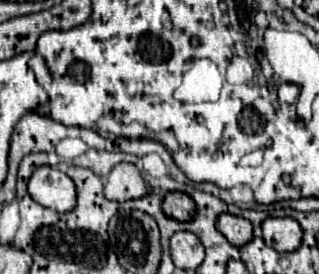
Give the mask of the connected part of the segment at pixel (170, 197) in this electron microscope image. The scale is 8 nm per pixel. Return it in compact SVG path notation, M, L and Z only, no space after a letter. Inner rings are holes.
M168 192L162 200L162 210L168 218L174 220L190 220L196 212L194 200L184 192Z

